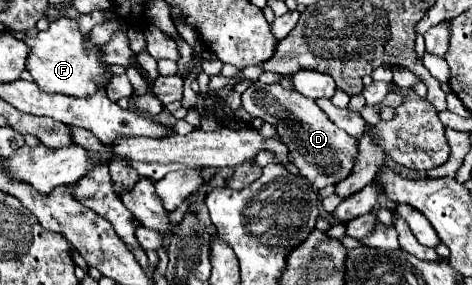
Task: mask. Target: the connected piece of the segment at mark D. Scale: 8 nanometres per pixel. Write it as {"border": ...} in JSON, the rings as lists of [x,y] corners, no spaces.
{"border":[[[254,81],[242,93],[242,107],[250,113],[250,117],[260,117],[272,125],[276,125],[280,139],[288,145],[294,155],[292,161],[298,167],[300,175],[312,183],[314,189],[322,189],[326,185],[334,185],[348,177],[354,159],[356,159],[356,139],[348,137],[342,129],[338,129],[320,109],[318,105],[302,97],[296,91],[286,91],[278,83],[266,85]]]}

